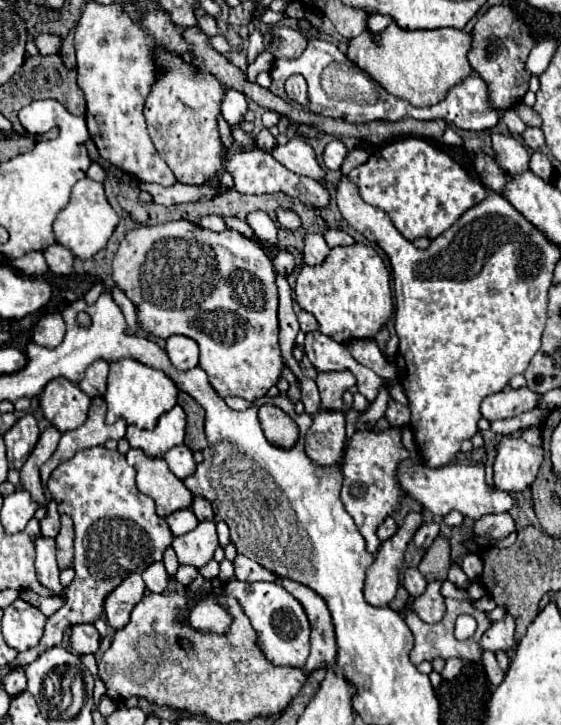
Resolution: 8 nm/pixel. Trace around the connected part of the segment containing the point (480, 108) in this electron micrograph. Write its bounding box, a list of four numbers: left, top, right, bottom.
[408,74,500,130]

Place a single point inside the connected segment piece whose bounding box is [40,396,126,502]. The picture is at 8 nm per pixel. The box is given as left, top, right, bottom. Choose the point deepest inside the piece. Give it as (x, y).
(94, 432)

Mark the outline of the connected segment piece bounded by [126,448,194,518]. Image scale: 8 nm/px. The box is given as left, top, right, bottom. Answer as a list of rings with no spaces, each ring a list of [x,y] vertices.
[[[130,448],[126,454],[128,462],[136,468],[136,486],[142,494],[150,496],[156,502],[156,512],[166,518],[168,514],[190,508],[192,492],[184,486],[180,478],[176,478],[164,458],[146,456],[142,450]]]

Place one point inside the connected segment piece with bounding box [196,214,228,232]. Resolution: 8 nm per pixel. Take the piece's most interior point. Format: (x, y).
(216, 223)

